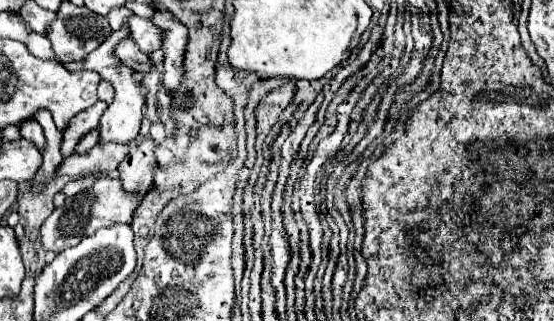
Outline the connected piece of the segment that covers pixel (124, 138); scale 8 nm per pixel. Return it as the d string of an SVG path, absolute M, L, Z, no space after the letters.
M123 25L119 31L113 31L109 39L105 39L105 43L101 43L101 47L97 47L95 51L91 51L83 61L77 63L67 63L65 67L69 71L81 71L81 69L89 69L89 71L97 71L105 81L109 81L115 87L115 103L111 103L107 107L107 111L101 117L101 141L113 141L113 143L127 143L133 141L139 135L139 127L145 115L145 103L147 103L147 91L145 87L141 87L141 77L137 75L137 71L125 67L125 63L119 63L119 59L113 59L113 47L129 35L129 29Z

